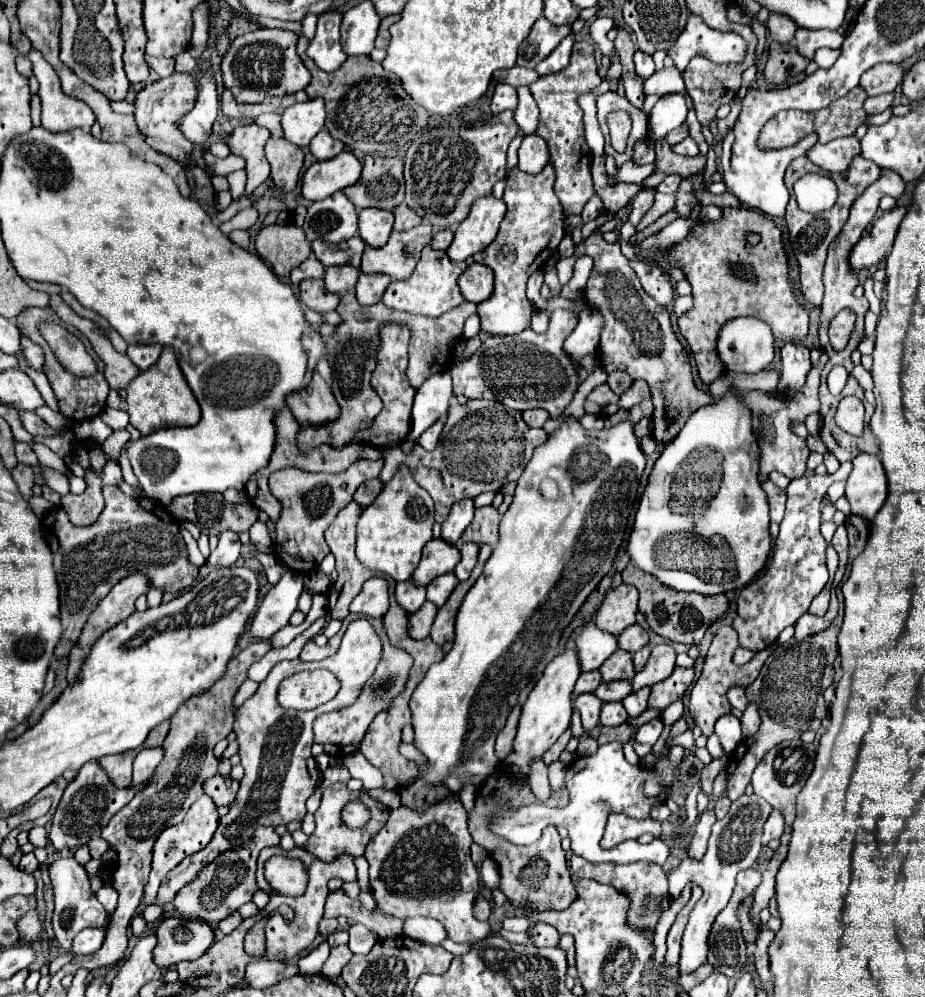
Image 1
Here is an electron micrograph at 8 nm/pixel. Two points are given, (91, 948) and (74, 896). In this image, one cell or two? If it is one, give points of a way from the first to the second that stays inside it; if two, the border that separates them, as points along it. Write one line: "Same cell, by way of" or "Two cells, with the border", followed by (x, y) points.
Two cells, with the border (72, 951), (73, 940), (79, 932), (82, 932), (89, 926), (107, 924)

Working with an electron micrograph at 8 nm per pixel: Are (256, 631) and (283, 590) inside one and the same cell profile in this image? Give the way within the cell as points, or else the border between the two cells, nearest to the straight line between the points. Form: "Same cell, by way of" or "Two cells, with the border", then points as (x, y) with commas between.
Same cell, by way of (262, 621)

